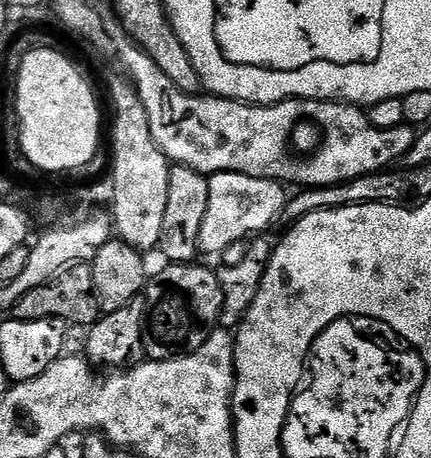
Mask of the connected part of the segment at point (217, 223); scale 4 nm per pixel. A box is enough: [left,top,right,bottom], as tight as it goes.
[200,173,289,259]

